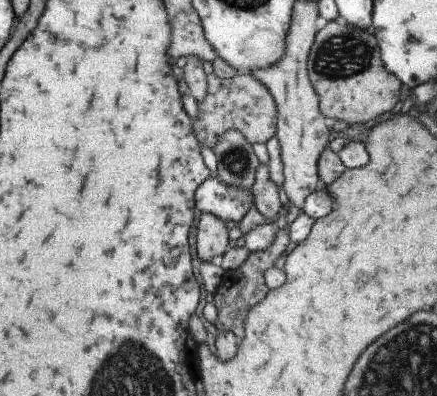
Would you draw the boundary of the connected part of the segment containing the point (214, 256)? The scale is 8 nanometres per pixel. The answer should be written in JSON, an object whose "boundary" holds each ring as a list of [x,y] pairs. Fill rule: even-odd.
{"boundary":[[[202,213],[196,245],[197,254],[202,262],[218,262],[229,250],[229,224],[212,214]]]}

